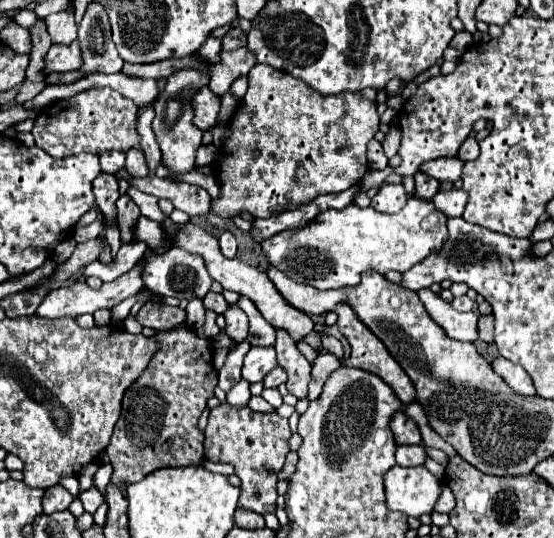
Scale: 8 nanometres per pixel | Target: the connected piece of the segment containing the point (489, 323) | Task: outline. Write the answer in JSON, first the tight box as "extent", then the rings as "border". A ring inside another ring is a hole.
{"extent":[478,316,494,342],"border":[[[492,316],[478,318],[478,336],[484,342],[494,342],[494,318]]]}

